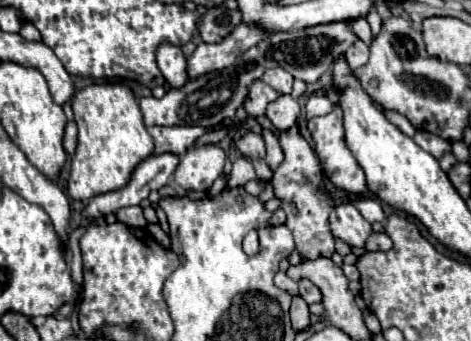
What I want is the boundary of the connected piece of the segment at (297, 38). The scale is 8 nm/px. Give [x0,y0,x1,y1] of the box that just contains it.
[140,22,358,126]

